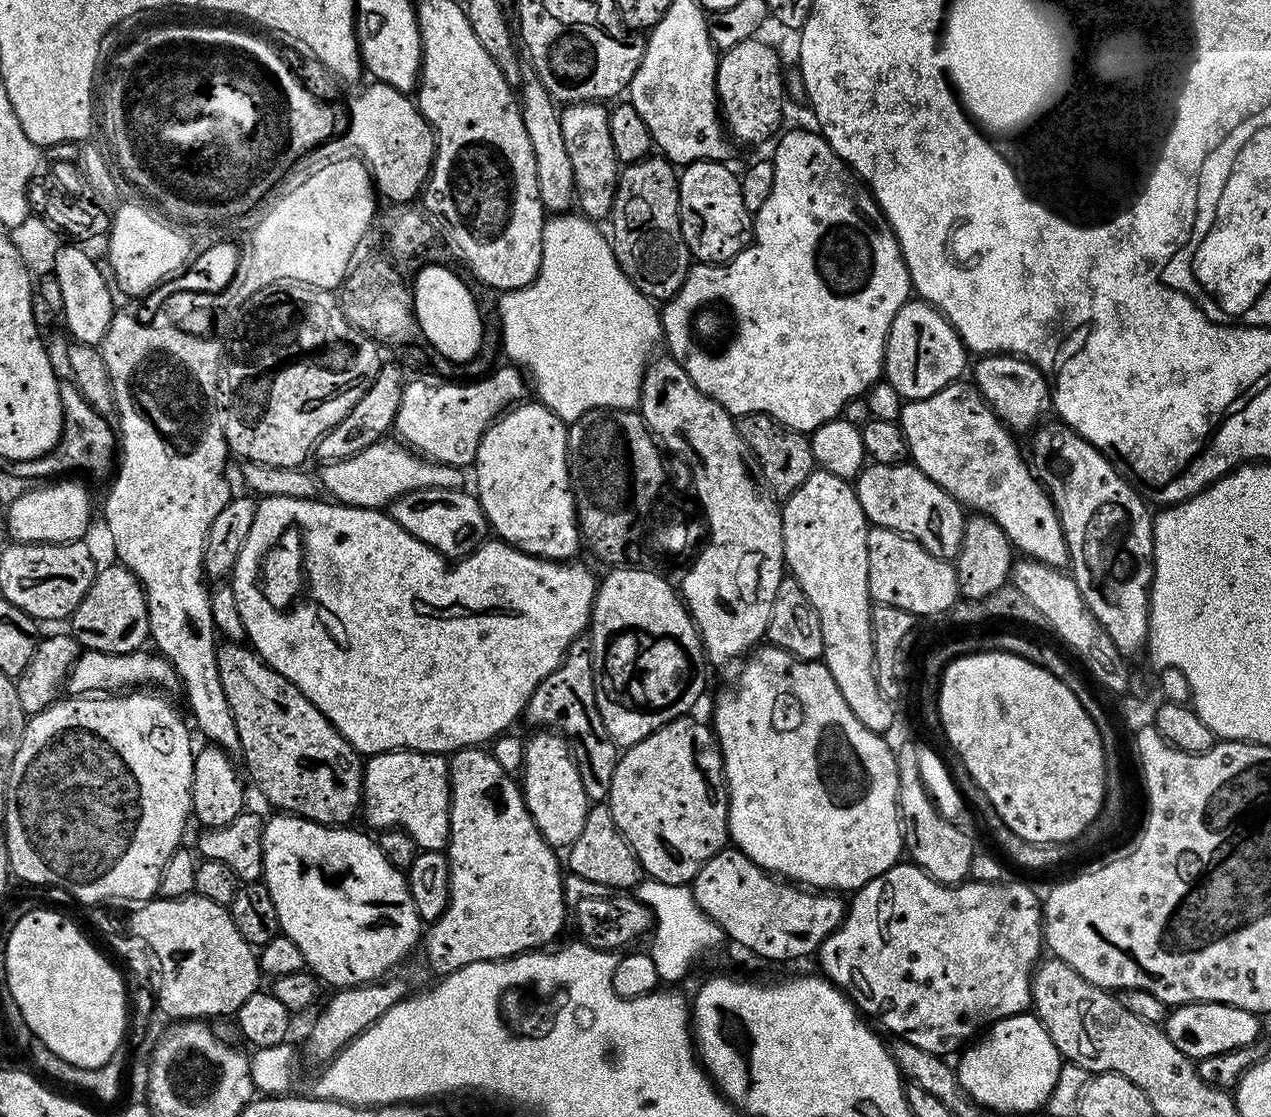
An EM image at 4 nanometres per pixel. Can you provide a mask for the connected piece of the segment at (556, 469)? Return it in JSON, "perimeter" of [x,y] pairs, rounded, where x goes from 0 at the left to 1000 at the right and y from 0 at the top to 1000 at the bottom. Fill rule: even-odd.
{"perimeter":[[[410,360],[389,377],[376,399],[374,443],[382,460],[386,475],[397,487],[404,487],[418,498],[447,503],[458,491],[453,461],[453,445],[447,424],[447,383],[445,377],[424,360]]]}

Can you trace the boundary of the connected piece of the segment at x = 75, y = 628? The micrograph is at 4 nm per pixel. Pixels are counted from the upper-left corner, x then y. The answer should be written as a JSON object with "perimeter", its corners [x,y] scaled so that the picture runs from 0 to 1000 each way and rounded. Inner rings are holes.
{"perimeter":[[[88,503],[86,509],[79,508],[73,523],[68,528],[67,534],[57,548],[55,559],[56,568],[59,569],[64,581],[83,585],[111,583],[118,573],[116,536],[113,531],[113,524],[94,503]]]}

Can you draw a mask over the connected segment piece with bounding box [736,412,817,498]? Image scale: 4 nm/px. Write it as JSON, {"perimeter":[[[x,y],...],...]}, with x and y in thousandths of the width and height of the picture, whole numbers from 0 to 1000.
{"perimeter":[[[591,369],[579,376],[579,384],[582,387],[585,400],[590,408],[592,404],[592,410],[598,415],[598,423],[601,425],[602,432],[614,443],[614,446],[622,444],[625,439],[628,439],[628,435],[631,435],[631,432],[634,432],[634,428],[637,428],[637,424],[643,418],[638,393],[633,388],[619,383],[608,372]]]}

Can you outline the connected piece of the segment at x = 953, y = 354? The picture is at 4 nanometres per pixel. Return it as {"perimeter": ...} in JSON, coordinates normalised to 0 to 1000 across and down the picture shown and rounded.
{"perimeter":[[[715,267],[714,270],[708,275],[707,281],[703,281],[703,288],[699,296],[699,305],[696,311],[696,332],[695,336],[707,349],[707,353],[711,355],[712,359],[725,358],[732,356],[738,353],[745,344],[753,343],[758,333],[758,325],[763,321],[760,314],[758,306],[756,304],[752,294],[743,283],[743,280],[732,272],[729,269],[723,267]]]}

